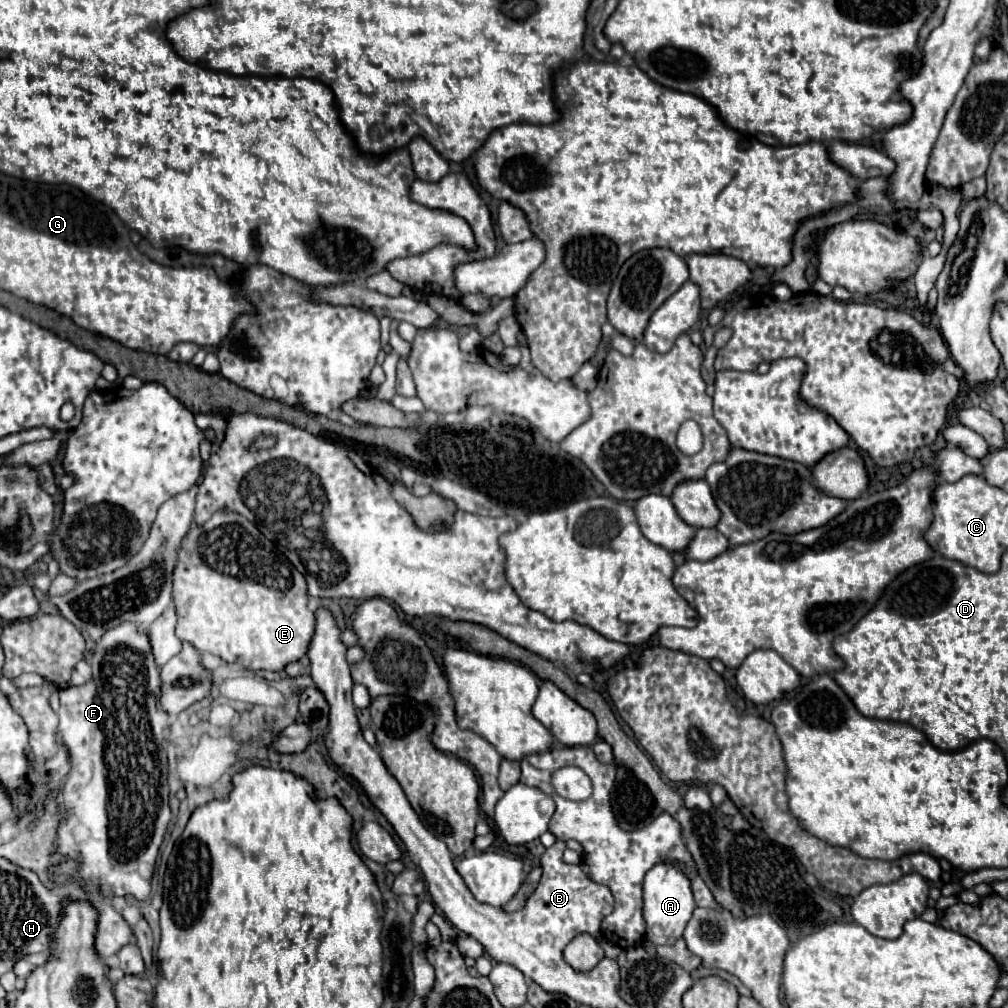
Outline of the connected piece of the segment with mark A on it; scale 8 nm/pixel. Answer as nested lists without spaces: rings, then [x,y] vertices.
[[[656,863],[644,877],[644,921],[646,921],[646,941],[650,945],[646,947],[654,947],[654,945],[668,945],[668,943],[674,943],[678,937],[682,937],[684,933],[684,927],[688,923],[688,919],[692,917],[692,911],[694,911],[696,903],[694,903],[694,895],[692,895],[692,883],[690,883],[690,877],[678,867],[678,865],[672,865],[672,863]]]

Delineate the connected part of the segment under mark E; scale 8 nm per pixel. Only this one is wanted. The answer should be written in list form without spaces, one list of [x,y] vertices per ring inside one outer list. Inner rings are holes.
[[[222,509],[216,511],[204,525],[192,525],[182,541],[182,547],[178,549],[178,563],[172,575],[172,603],[178,615],[178,639],[192,643],[200,651],[202,665],[212,672],[214,686],[219,689],[220,694],[211,704],[211,712],[214,714],[223,711],[224,705],[229,705],[235,711],[229,724],[221,727],[211,725],[210,736],[224,736],[218,735],[216,729],[232,727],[238,713],[242,717],[246,713],[250,715],[250,709],[261,707],[261,701],[273,700],[268,699],[273,697],[269,690],[253,686],[253,671],[282,671],[285,667],[289,677],[307,674],[303,664],[292,663],[306,655],[314,633],[314,613],[306,605],[306,579],[290,561],[286,561],[286,557],[280,555],[280,549],[270,539],[266,539],[244,515]]]

